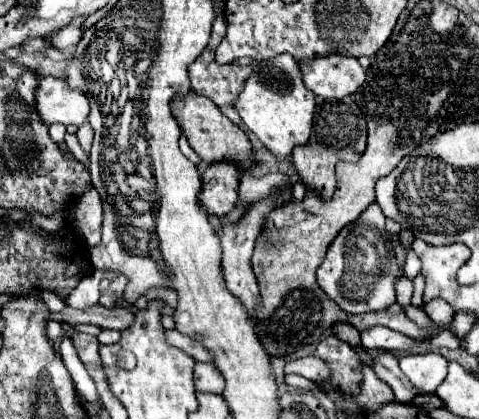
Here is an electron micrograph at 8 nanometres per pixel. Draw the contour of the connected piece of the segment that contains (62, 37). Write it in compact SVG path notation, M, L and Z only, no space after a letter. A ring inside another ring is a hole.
M79 16L79 18L75 18L75 22L71 26L65 26L59 32L53 32L51 36L45 36L45 40L49 40L57 50L61 50L65 54L71 54L73 48L77 46L77 42L79 42L79 38L83 36L85 20L87 20L85 16Z

